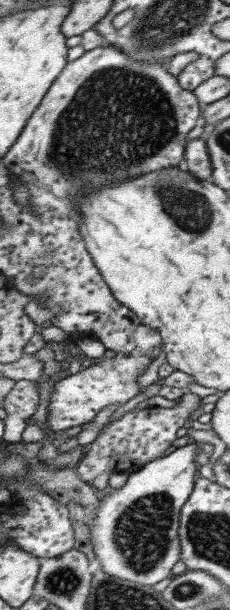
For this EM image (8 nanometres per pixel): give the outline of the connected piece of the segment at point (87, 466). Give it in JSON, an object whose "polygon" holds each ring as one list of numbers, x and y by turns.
{"polygon":[[186,391,171,408,151,407,127,412,117,420,112,420,103,428,101,434,89,445,81,457,75,470,85,483,101,474,115,474,115,472,129,472,133,474,143,468,148,462,161,458,173,446,177,438,177,430,188,426,189,417,201,406,199,396]]}

